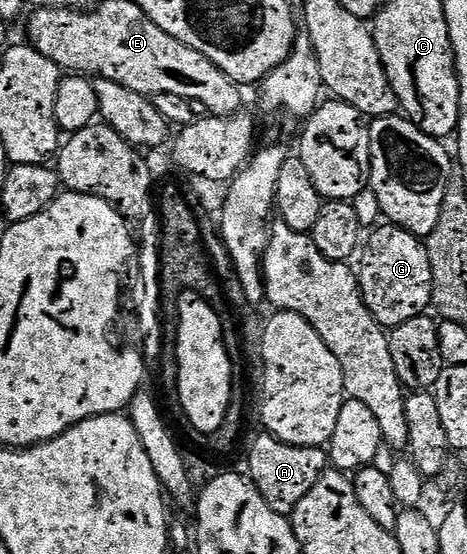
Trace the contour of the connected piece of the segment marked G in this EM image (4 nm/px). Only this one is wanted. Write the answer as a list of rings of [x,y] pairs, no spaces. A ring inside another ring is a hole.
[[[385,223],[382,229],[375,230],[370,237],[368,234],[364,249],[365,262],[362,263],[361,269],[359,268],[361,294],[365,306],[382,329],[397,329],[407,323],[407,319],[422,316],[434,304],[431,259],[422,238],[408,233],[406,229],[400,229],[397,225]]]

